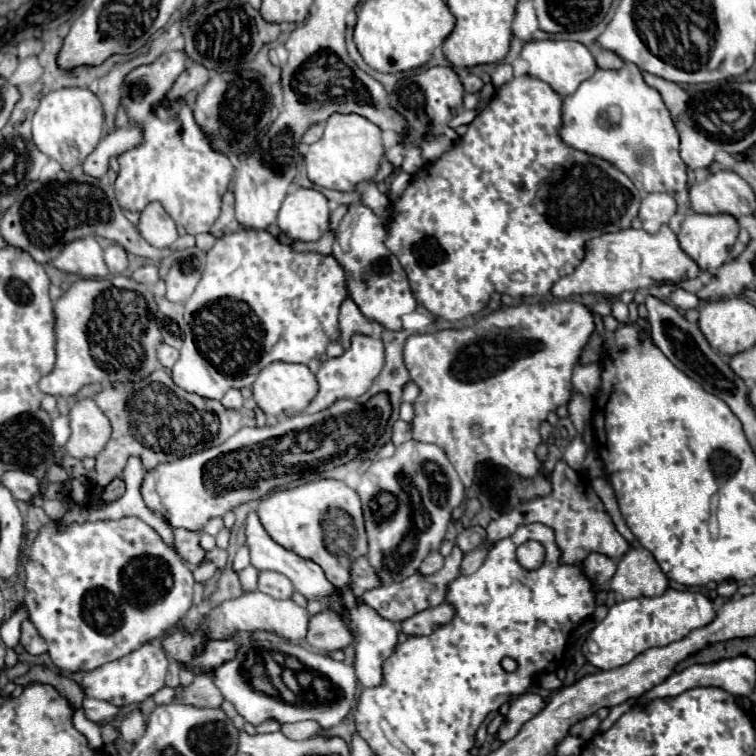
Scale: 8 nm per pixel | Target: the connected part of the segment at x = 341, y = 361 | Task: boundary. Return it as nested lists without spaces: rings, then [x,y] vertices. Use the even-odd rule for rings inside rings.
[[[355,335],[351,339],[351,349],[345,351],[341,357],[327,359],[321,369],[317,371],[317,381],[319,381],[319,393],[315,399],[309,403],[305,413],[317,413],[323,411],[325,407],[331,407],[335,399],[359,399],[367,389],[371,387],[371,381],[379,375],[385,363],[385,349],[379,339],[365,337],[365,335]]]

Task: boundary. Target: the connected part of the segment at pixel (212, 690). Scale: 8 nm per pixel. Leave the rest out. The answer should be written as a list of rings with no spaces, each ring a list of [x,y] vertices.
[[[199,671],[189,687],[175,689],[175,701],[183,705],[193,705],[193,707],[221,707],[223,695],[211,681],[211,675],[205,671]]]

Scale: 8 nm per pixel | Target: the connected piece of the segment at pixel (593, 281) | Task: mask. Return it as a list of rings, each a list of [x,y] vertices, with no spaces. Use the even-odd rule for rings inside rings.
[[[663,225],[655,235],[643,229],[623,229],[617,233],[605,233],[595,237],[585,247],[583,263],[567,277],[561,277],[551,293],[553,297],[567,299],[581,293],[605,293],[605,295],[619,295],[623,291],[639,291],[649,289],[653,285],[665,283],[681,283],[683,279],[695,279],[701,273],[697,263],[681,251],[675,231],[669,225]]]

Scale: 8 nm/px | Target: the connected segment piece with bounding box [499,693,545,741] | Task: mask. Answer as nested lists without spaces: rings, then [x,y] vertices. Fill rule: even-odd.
[[[523,693],[513,703],[505,717],[505,723],[499,729],[499,739],[509,741],[517,735],[517,731],[523,727],[525,721],[535,717],[545,707],[545,699],[535,693]]]

